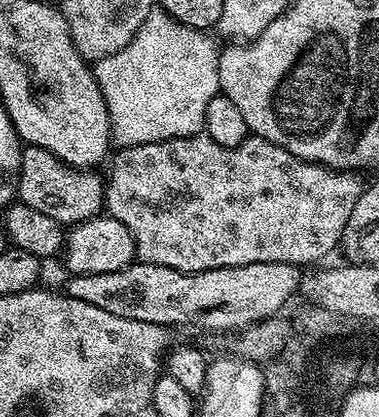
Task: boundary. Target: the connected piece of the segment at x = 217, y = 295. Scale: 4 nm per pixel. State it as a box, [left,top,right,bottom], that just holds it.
[63,262,303,333]

